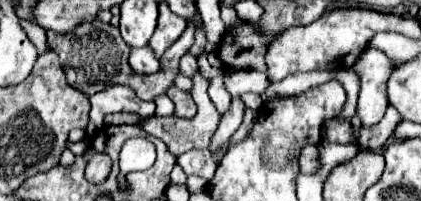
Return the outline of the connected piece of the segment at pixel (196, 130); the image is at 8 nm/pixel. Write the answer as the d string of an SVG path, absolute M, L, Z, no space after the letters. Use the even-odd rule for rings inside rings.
M200 71L194 73L194 79L192 79L192 97L198 105L198 113L192 117L192 119L178 119L178 117L150 117L146 121L140 123L140 129L144 129L146 133L162 139L166 143L166 147L170 149L170 153L174 157L190 151L190 149L206 149L210 145L210 137L214 135L216 127L218 127L218 121L220 121L220 113L216 111L214 103L210 101L208 93L208 79L204 79L204 75L200 75Z

